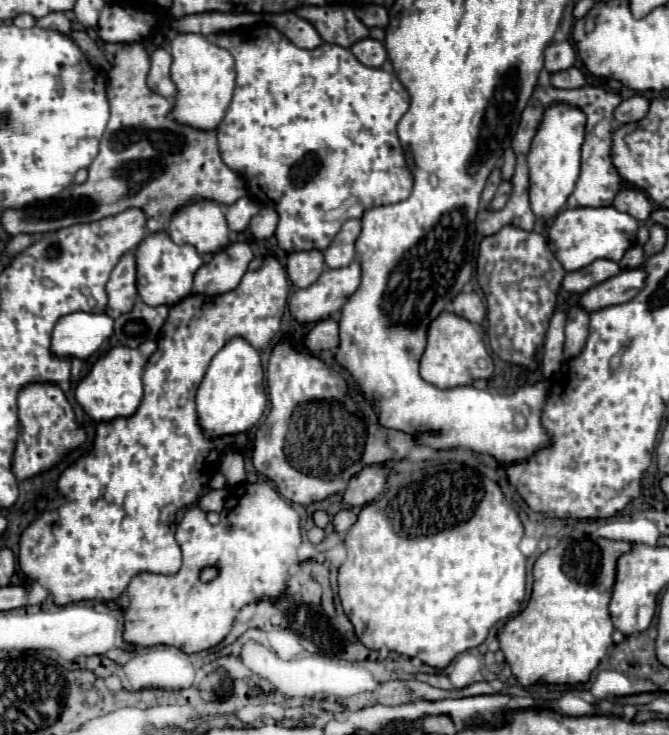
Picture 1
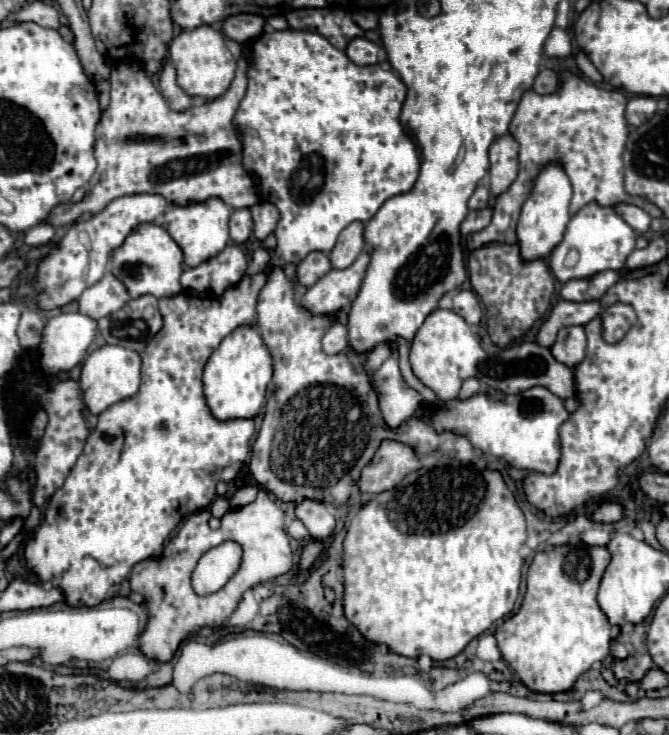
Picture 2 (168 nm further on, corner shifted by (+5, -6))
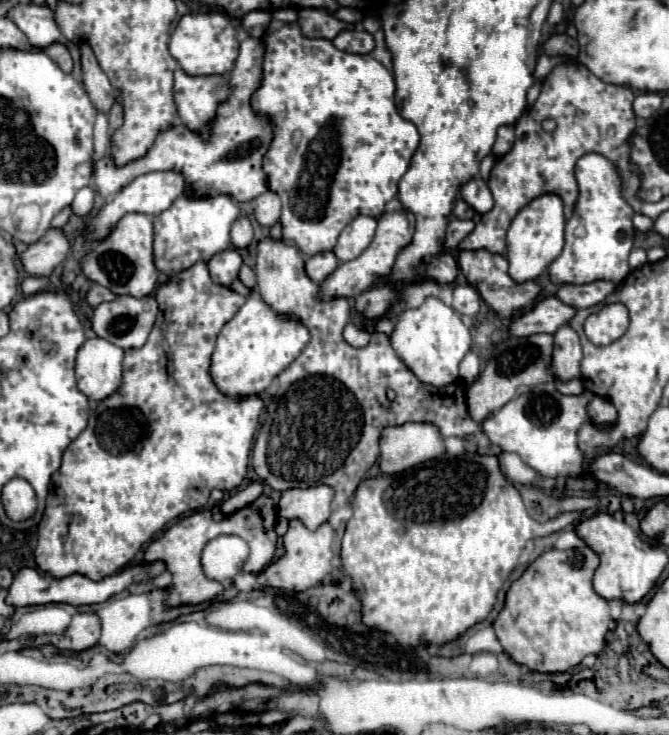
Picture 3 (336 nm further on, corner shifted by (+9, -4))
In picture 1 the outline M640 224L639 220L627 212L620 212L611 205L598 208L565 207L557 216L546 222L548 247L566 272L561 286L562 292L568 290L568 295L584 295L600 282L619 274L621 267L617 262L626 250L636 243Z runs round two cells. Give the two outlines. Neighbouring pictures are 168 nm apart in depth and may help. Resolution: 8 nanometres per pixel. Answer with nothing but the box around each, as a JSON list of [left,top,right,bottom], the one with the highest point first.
[[546,205,640,272],[562,259,620,295]]

